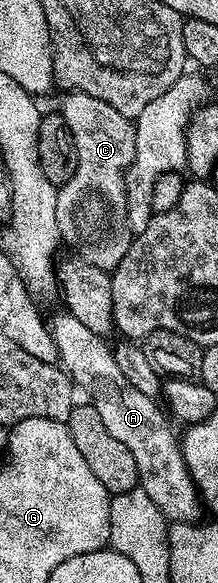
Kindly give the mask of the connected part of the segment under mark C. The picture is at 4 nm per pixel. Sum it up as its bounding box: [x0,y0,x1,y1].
[55,92,135,270]

